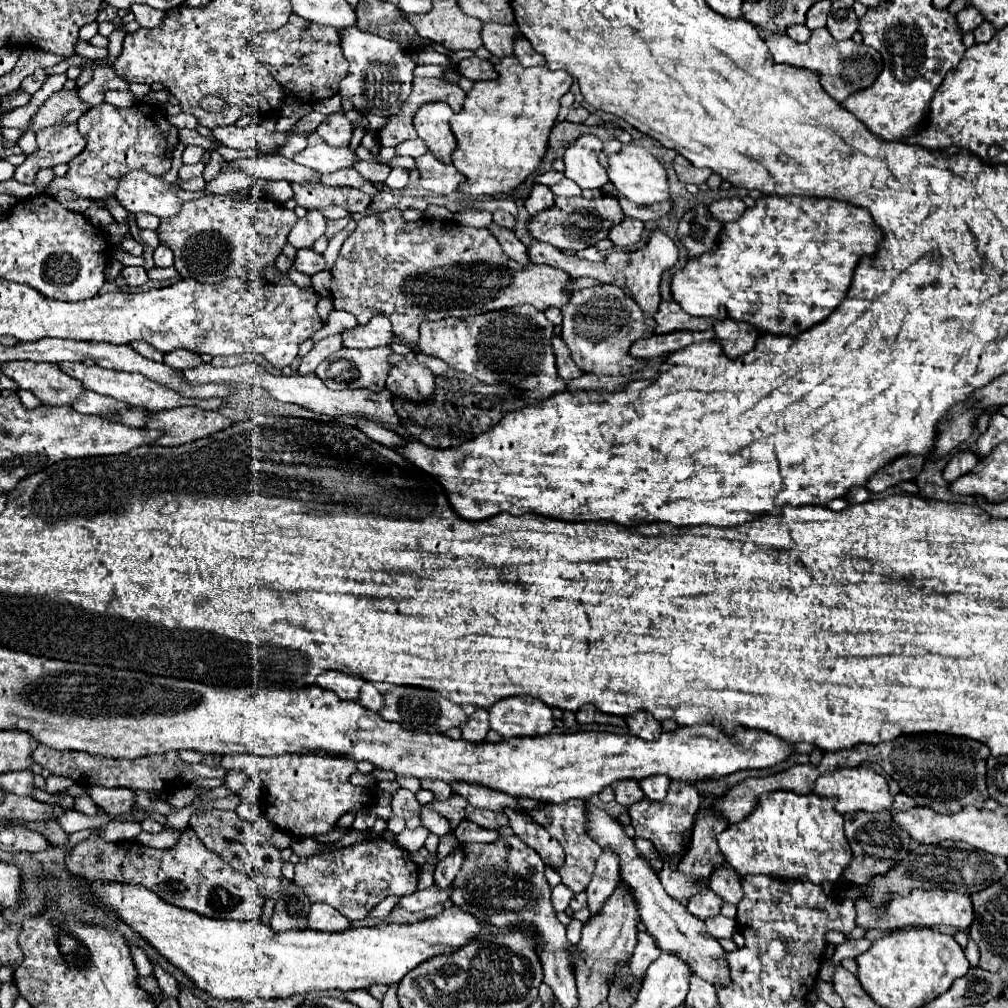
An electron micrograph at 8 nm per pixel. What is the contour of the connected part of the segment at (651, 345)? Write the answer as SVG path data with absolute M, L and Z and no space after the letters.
M678 330L678 332L670 332L670 334L654 334L650 338L642 338L642 340L634 342L630 352L640 358L658 358L658 356L670 354L674 350L686 348L692 342L702 342L708 338L714 338L714 330L706 330L706 332Z

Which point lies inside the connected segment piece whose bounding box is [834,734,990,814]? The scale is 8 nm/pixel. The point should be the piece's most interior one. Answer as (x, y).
(945, 772)

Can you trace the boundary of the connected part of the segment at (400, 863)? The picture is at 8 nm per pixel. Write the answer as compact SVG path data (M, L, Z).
M388 840L358 842L314 858L300 858L294 874L294 884L304 890L312 904L330 904L351 922L366 918L386 896L406 896L416 892L416 882L418 866L412 862L410 852Z

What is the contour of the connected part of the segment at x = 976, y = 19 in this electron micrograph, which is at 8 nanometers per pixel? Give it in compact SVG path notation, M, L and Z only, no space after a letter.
M966 6L964 10L960 10L960 12L956 14L956 20L958 20L958 26L960 26L960 32L962 32L962 34L972 32L974 28L978 28L978 26L984 22L984 18L982 18L972 6Z

